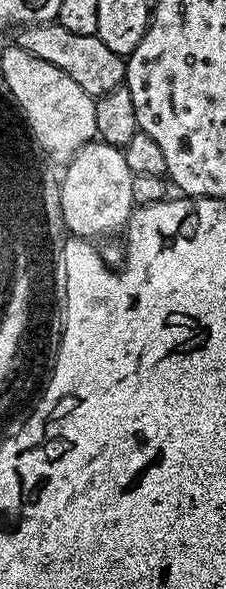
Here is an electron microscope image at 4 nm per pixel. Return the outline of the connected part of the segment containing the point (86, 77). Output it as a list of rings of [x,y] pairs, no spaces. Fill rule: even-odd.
[[[57,22],[49,24],[27,24],[17,29],[17,47],[28,54],[48,62],[52,66],[60,66],[64,74],[95,98],[108,94],[112,90],[123,87],[126,78],[126,61],[108,50],[104,42],[96,36],[88,34],[72,34],[72,30],[64,30]]]

